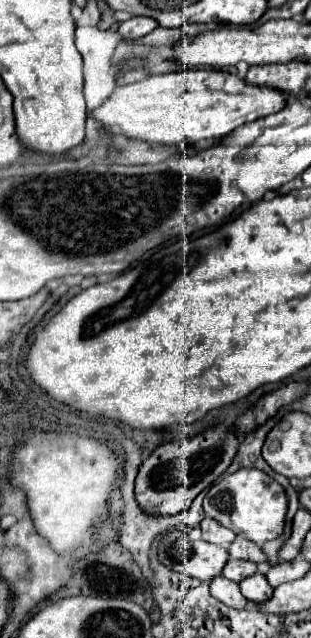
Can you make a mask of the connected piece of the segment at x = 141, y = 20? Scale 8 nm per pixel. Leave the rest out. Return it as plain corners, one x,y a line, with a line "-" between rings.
132,17
124,23
120,23
118,31
124,39
140,39
140,37
152,33
156,27
158,27
158,23
150,17

